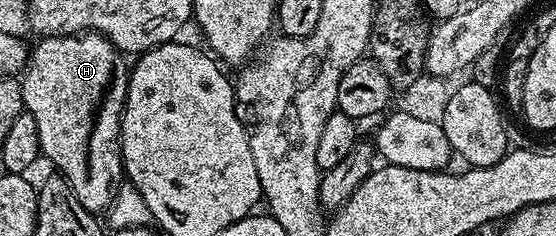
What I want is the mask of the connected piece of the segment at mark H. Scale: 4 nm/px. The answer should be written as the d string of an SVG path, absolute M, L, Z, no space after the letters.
M80 32L77 36L44 36L37 41L39 44L29 49L28 67L21 73L20 83L22 85L22 107L25 111L36 118L36 130L40 138L40 153L47 161L55 164L57 171L72 186L72 194L80 198L80 206L84 210L95 214L102 214L109 209L110 203L116 198L118 187L124 182L124 169L122 167L122 111L126 105L126 82L128 79L128 64L125 64L123 53L119 52L117 46L106 36L98 32Z

